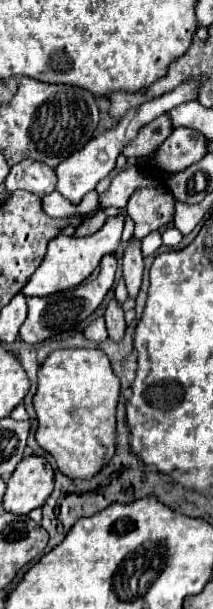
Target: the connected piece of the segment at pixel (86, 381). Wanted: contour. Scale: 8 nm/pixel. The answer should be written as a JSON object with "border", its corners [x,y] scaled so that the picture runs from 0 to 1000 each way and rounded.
{"border":[[[305,571],[305,575],[258,575],[239,578],[211,594],[183,601],[183,614],[174,614],[174,644],[155,650],[155,667],[164,667],[164,677],[174,677],[174,709],[164,709],[164,726],[221,739],[258,759],[268,759],[268,768],[324,782],[324,785],[427,785],[446,782],[540,745],[540,670],[549,670],[549,654],[559,654],[559,621],[531,614],[521,608],[521,598],[512,598],[512,588],[493,585],[484,575],[465,571]]]}

